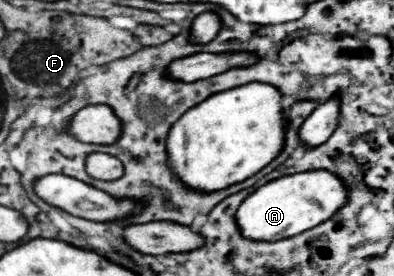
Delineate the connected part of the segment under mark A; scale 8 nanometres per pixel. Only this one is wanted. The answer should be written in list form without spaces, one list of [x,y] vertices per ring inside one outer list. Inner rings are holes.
[[[326,170],[300,172],[300,174],[282,176],[254,190],[238,206],[234,220],[242,238],[256,240],[256,242],[274,242],[274,240],[296,236],[328,220],[338,208],[346,204],[346,198],[348,198],[348,190],[344,188],[338,176]]]

